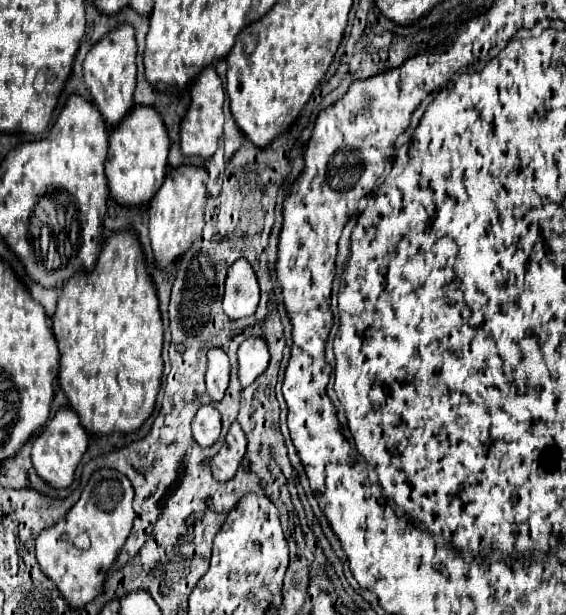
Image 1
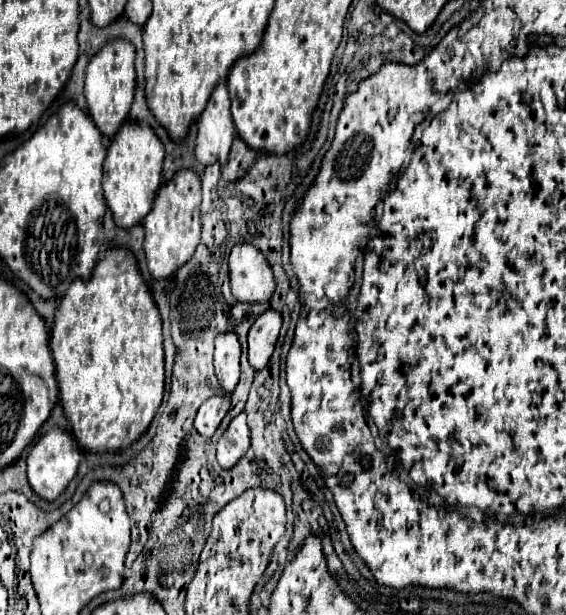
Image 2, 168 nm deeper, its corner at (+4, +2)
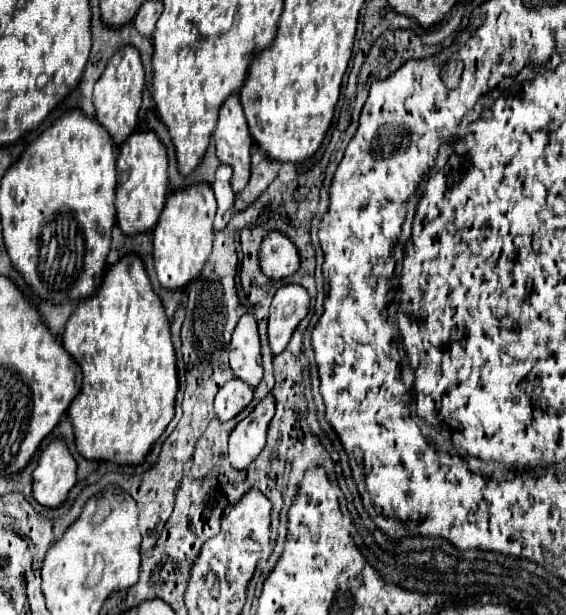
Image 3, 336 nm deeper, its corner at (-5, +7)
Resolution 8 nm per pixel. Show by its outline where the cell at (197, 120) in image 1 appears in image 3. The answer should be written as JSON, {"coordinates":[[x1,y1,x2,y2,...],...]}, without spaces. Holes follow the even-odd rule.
{"coordinates":[[231,94,221,106,213,140,217,148,217,158,233,168,233,190,241,192,249,180,249,158,253,138,249,134,237,94]]}

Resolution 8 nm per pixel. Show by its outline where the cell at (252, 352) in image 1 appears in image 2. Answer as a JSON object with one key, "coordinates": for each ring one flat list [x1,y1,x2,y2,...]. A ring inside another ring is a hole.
{"coordinates":[[268,307,264,313,260,313,254,321,254,325,250,327,248,333,248,361,250,365,258,371,264,369,274,345,278,341,278,333,282,327,282,313]]}

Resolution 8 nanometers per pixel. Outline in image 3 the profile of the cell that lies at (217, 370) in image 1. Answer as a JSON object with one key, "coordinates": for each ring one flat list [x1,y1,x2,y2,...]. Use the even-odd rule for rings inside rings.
{"coordinates":[[251,314,241,316,233,330,233,338,229,344,229,364,233,374,247,384,257,386,261,382,261,346,257,334,257,320]]}

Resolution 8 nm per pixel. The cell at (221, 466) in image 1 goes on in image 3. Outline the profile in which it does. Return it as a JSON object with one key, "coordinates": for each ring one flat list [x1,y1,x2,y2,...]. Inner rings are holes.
{"coordinates":[[267,394,229,436,229,460,235,470,247,468,265,446,267,426,275,414,275,400]]}

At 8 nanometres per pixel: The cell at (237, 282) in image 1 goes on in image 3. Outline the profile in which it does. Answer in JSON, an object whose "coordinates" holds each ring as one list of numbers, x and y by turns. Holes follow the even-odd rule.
{"coordinates":[[269,232,261,242,261,272,269,276,269,280,283,280,297,272,299,254,289,238,281,232]]}

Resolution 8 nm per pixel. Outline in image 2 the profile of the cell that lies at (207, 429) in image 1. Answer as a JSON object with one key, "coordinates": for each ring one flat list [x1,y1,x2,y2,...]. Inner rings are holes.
{"coordinates":[[228,393,224,395,212,395,198,411,196,415,196,429,200,435,204,437,212,437,214,431,218,429,220,421,226,417,226,413,230,411,232,399]]}

